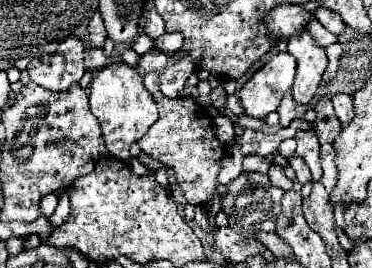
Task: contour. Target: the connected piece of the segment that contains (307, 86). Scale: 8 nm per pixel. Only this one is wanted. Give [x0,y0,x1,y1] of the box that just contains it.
[288,33,326,103]

